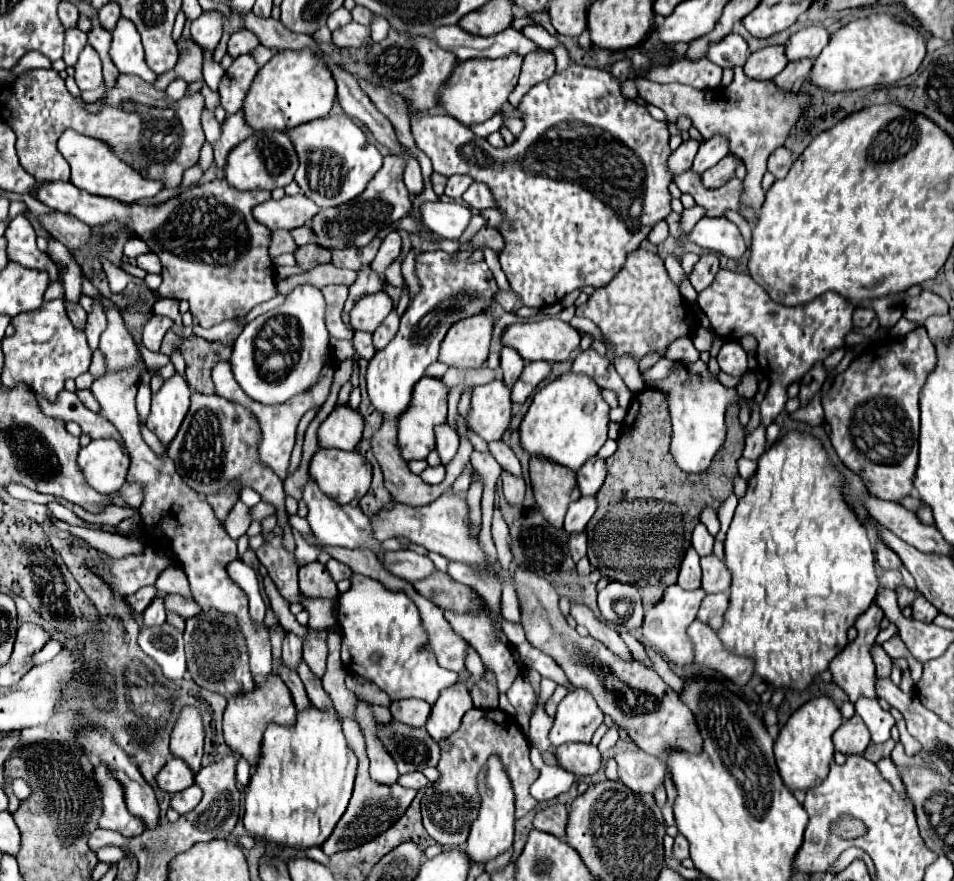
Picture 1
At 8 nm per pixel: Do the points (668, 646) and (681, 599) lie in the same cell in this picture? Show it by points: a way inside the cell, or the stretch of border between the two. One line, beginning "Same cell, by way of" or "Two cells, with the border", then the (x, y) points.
Same cell, by way of (667, 623)

